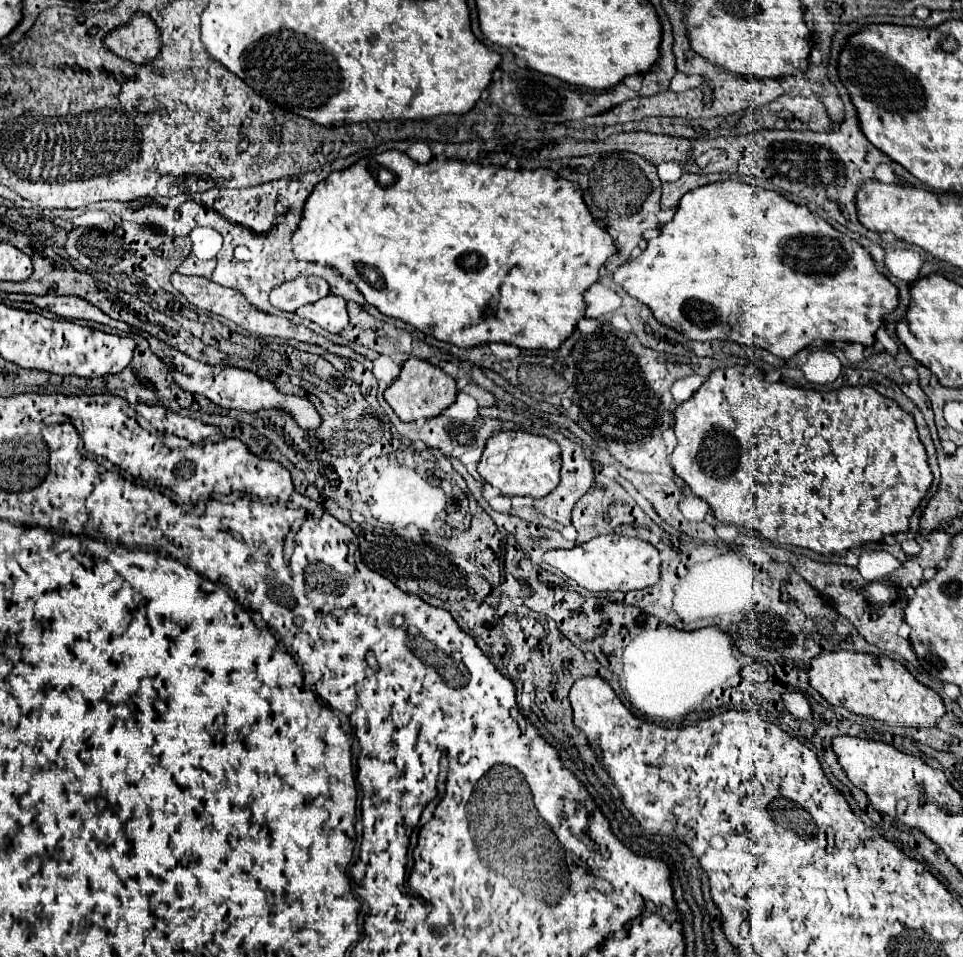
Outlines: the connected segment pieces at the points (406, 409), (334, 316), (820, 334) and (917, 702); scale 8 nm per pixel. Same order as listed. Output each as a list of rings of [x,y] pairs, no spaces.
[[[412,357],[402,365],[402,373],[398,375],[398,379],[384,391],[384,399],[404,423],[430,419],[440,415],[456,401],[456,381],[450,375],[446,375],[440,367],[434,367],[428,361]]]
[[[326,295],[324,299],[304,305],[296,311],[300,317],[310,319],[318,323],[322,329],[330,333],[340,333],[348,325],[348,313],[346,313],[346,301],[338,295]]]
[[[718,181],[718,183],[710,183],[710,185],[688,191],[688,195],[684,195],[680,199],[676,213],[674,213],[674,219],[660,227],[658,237],[648,239],[646,249],[638,257],[632,257],[632,259],[628,259],[628,263],[620,265],[614,271],[614,279],[616,279],[616,285],[620,285],[628,295],[632,295],[640,303],[648,305],[658,323],[678,331],[680,335],[684,335],[690,341],[718,339],[718,341],[732,341],[732,343],[742,343],[742,345],[756,345],[756,347],[762,347],[762,349],[766,349],[778,357],[784,357],[784,359],[794,357],[802,347],[806,347],[814,339],[846,341],[846,343],[850,341],[850,343],[872,345],[876,329],[882,327],[882,317],[898,305],[896,287],[882,273],[878,273],[870,253],[864,247],[860,247],[854,239],[836,231],[824,219],[814,215],[808,207],[796,205],[776,191],[768,191],[768,189],[754,187],[748,183],[738,183],[738,181]]]
[[[824,651],[812,659],[808,671],[810,685],[832,705],[844,707],[856,715],[882,721],[890,727],[936,727],[946,707],[942,697],[914,679],[914,675],[890,657],[850,651]]]

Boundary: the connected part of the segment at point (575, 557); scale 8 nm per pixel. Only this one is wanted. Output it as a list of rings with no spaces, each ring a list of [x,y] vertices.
[[[602,535],[568,551],[548,551],[544,561],[588,591],[634,591],[648,589],[660,581],[658,549],[642,539]]]

